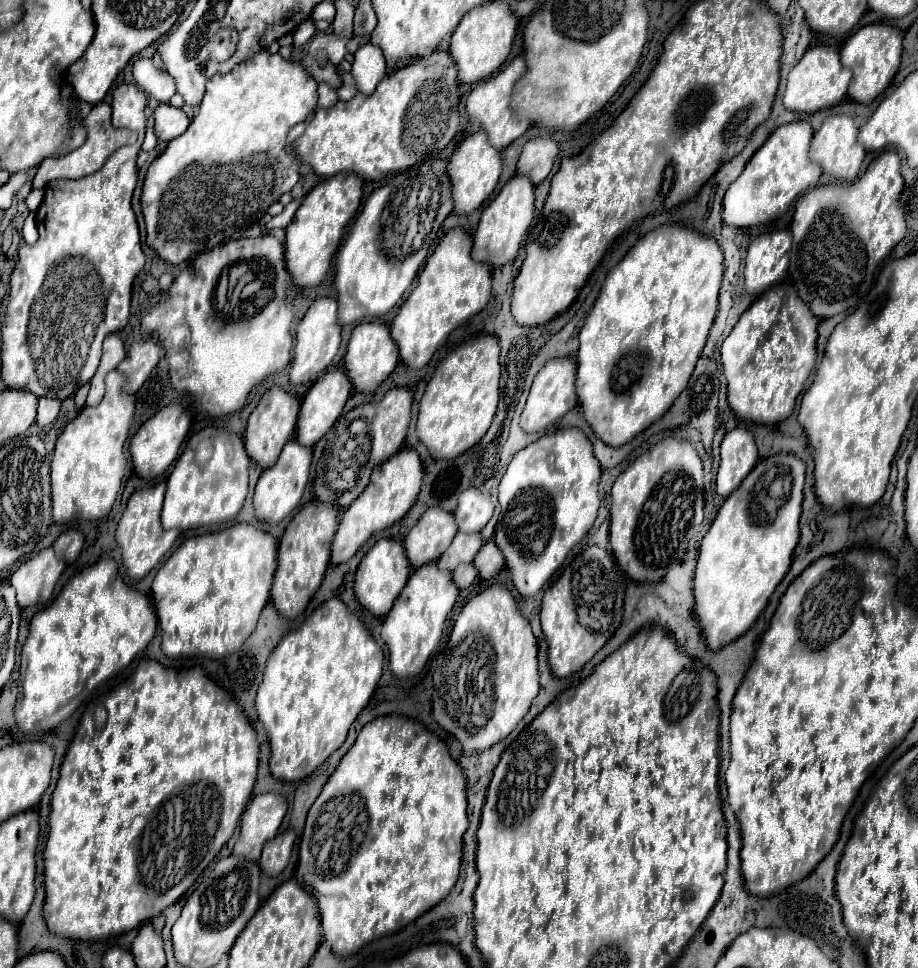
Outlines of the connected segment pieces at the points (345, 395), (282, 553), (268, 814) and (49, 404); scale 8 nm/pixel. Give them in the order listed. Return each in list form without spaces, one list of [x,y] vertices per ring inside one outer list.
[[[334,366],[326,374],[322,374],[302,400],[302,408],[300,408],[300,416],[298,416],[298,428],[296,428],[296,440],[300,444],[314,446],[332,428],[332,424],[338,420],[338,416],[342,414],[342,408],[344,408],[346,400],[350,398],[350,394],[352,394],[350,378],[346,376],[346,372],[340,366]]]
[[[320,500],[308,502],[286,526],[278,546],[278,570],[274,574],[272,604],[284,616],[294,620],[310,602],[314,592],[320,588],[324,572],[330,564],[330,546],[338,528],[338,508]]]
[[[258,794],[252,798],[240,820],[240,838],[234,846],[236,856],[258,860],[262,844],[276,836],[286,814],[286,800],[278,794]]]
[[[42,396],[40,398],[40,404],[38,404],[38,418],[36,422],[40,426],[48,426],[50,422],[54,422],[54,418],[58,416],[58,410],[60,410],[60,400],[56,398],[48,398],[48,396]]]

